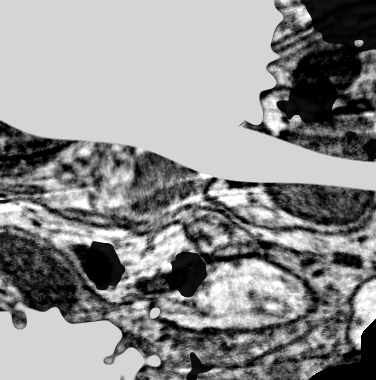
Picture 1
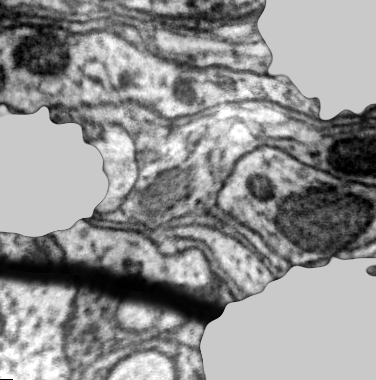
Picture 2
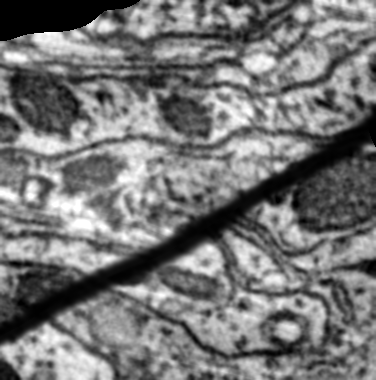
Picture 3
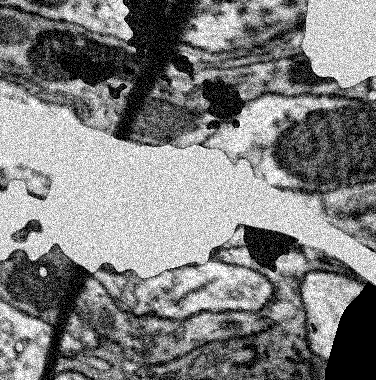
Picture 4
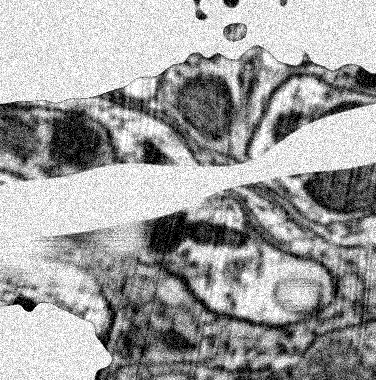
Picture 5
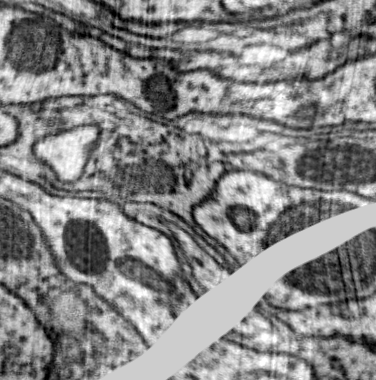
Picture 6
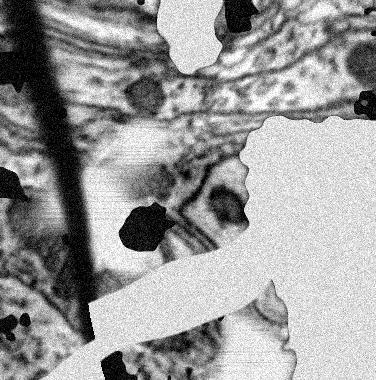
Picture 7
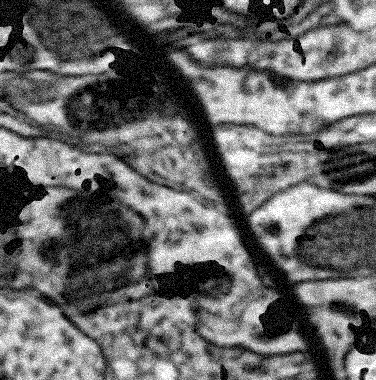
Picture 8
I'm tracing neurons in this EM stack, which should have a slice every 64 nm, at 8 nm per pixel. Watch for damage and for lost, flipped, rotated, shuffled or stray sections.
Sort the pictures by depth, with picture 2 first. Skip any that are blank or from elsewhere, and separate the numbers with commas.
2, 5, 6, 3, 7, 1, 8, 4

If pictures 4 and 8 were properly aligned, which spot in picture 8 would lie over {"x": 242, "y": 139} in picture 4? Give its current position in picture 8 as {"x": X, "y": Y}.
{"x": 275, "y": 235}

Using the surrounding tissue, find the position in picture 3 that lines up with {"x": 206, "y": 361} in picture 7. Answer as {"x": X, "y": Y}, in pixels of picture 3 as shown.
{"x": 235, "y": 300}

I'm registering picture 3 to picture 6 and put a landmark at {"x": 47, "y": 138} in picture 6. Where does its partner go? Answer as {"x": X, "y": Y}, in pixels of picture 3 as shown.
{"x": 91, "y": 192}

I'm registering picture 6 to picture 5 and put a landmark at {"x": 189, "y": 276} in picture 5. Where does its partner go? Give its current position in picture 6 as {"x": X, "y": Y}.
{"x": 117, "y": 304}

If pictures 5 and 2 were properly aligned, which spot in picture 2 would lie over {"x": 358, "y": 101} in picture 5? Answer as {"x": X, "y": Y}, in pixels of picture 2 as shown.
{"x": 334, "y": 186}

